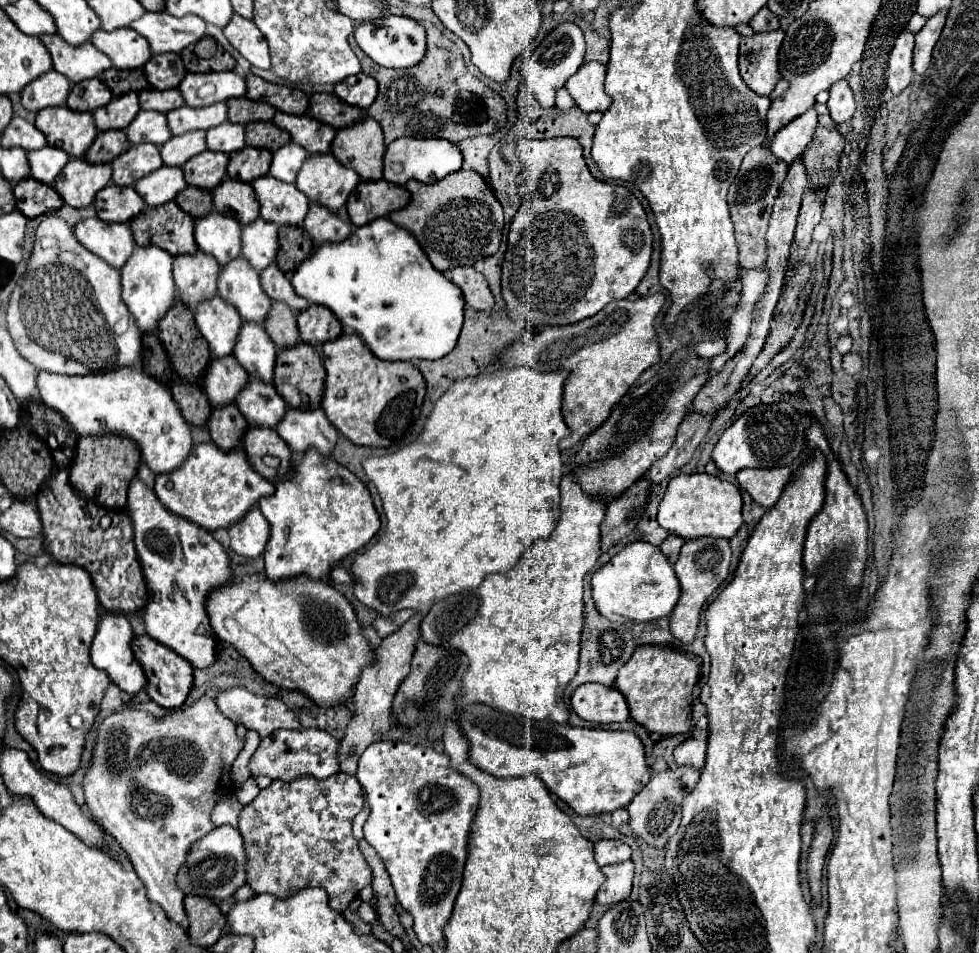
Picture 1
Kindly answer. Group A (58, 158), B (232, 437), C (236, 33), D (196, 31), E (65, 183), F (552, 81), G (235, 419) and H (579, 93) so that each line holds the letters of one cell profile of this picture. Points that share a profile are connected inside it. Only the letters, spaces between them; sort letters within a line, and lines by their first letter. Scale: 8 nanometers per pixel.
A
B G
C
D
E
F
H

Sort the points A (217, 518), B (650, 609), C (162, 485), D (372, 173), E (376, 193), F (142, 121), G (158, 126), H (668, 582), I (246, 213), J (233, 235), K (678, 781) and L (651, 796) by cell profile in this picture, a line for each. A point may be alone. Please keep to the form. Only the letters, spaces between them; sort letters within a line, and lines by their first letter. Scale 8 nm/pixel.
A C
B H
D
E
F G
I
J
K L

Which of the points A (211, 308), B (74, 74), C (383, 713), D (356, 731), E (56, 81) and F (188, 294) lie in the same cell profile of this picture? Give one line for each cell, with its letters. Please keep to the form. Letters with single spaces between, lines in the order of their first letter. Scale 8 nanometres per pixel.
A
B
C D
E
F

